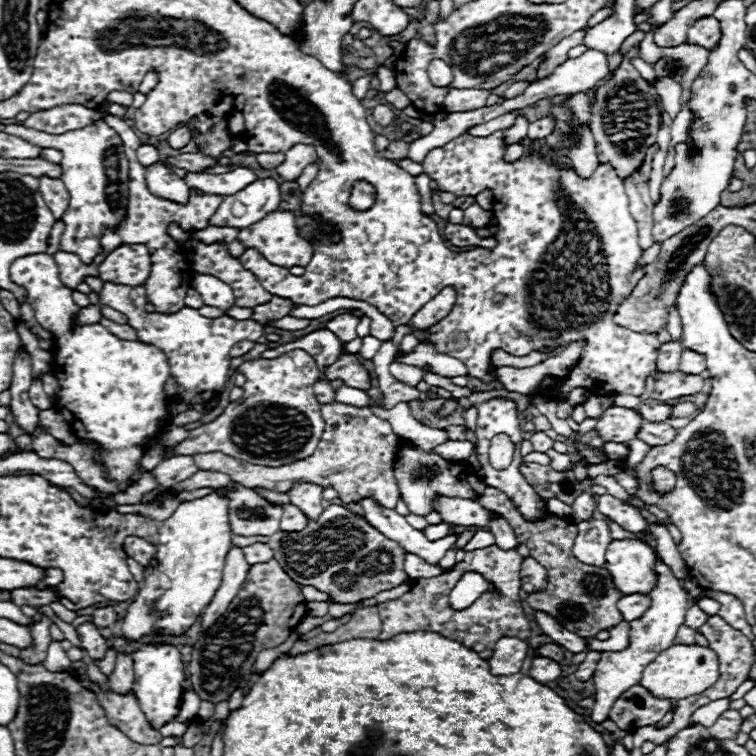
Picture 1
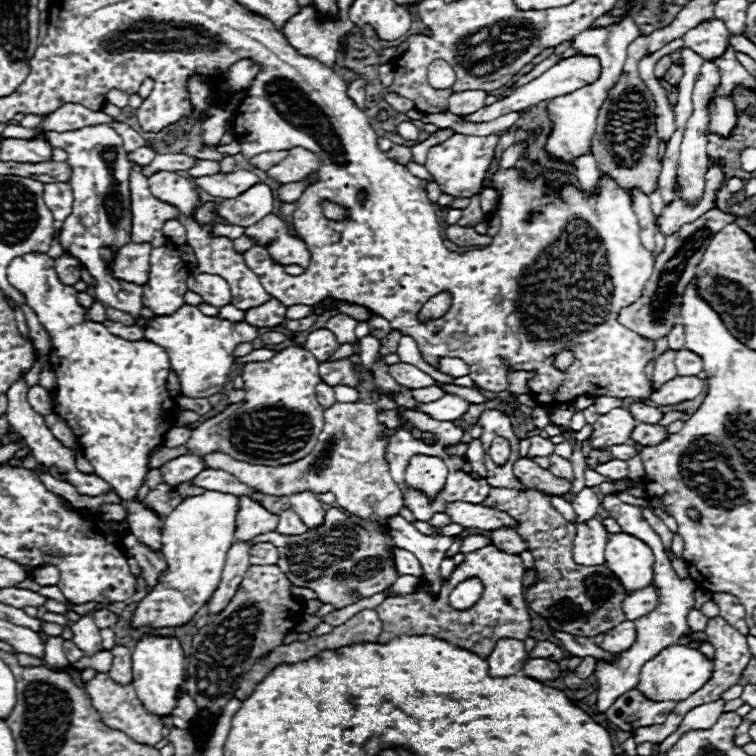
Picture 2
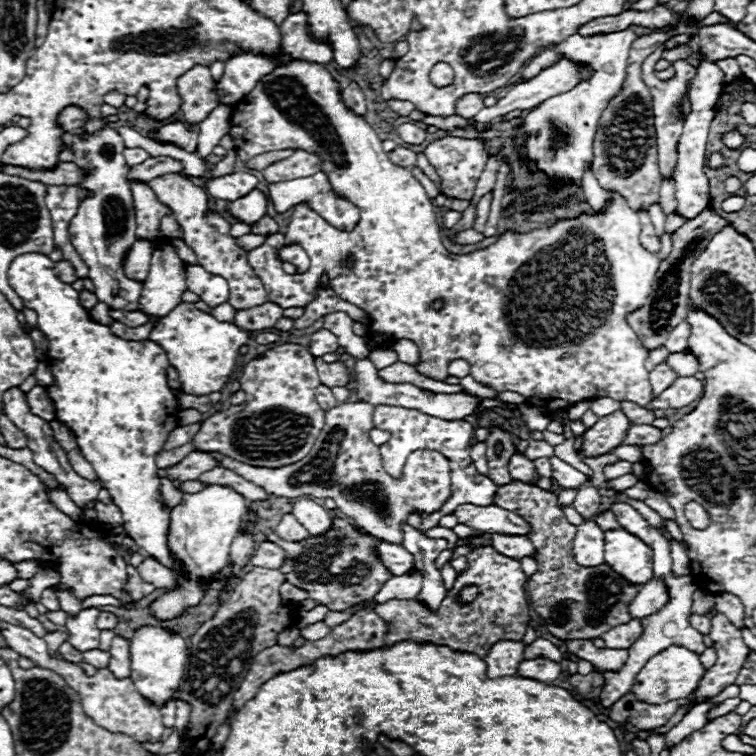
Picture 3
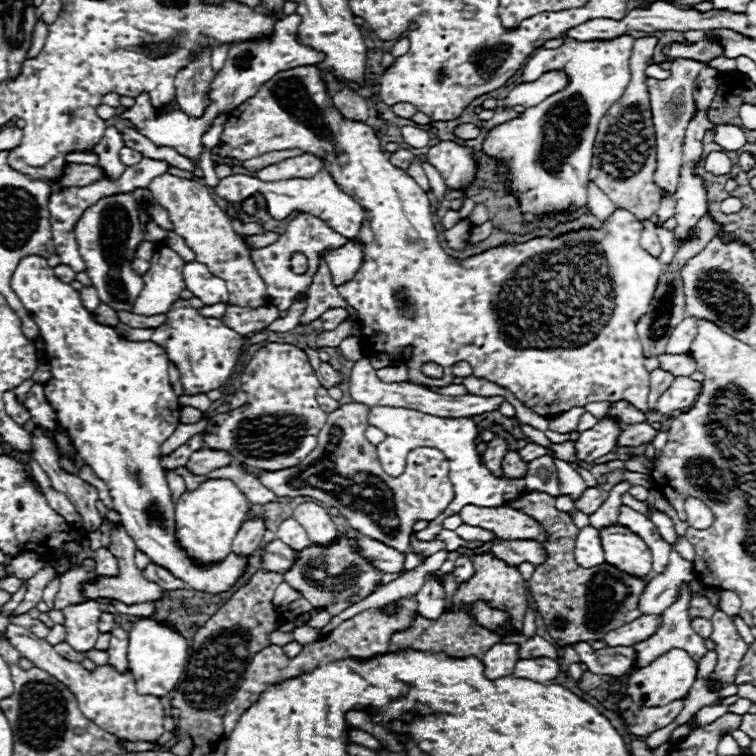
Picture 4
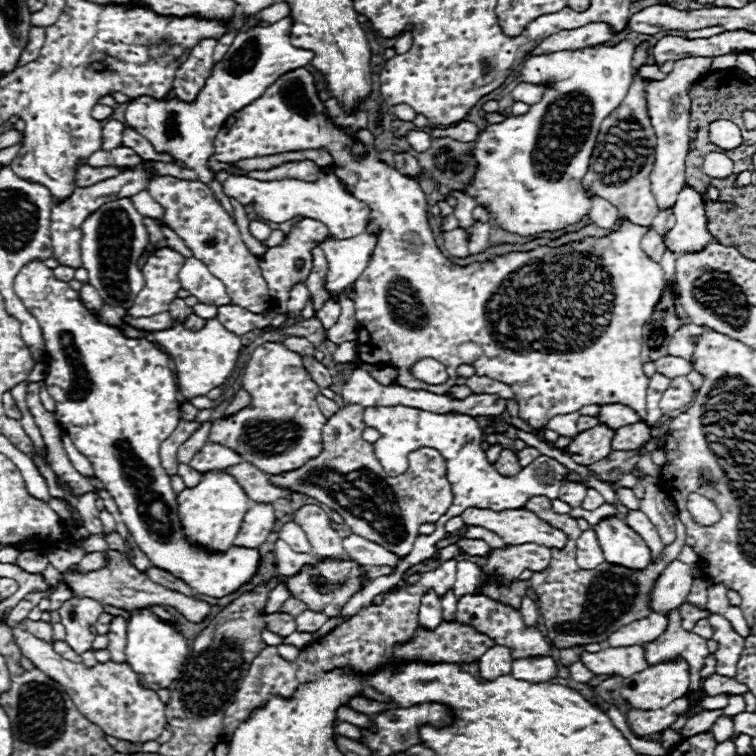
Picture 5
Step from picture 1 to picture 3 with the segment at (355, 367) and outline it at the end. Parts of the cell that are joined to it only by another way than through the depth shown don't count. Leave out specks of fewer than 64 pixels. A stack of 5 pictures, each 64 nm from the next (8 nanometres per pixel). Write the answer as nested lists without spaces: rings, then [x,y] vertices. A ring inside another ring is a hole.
[[[334,362],[334,364],[316,364],[318,376],[322,380],[324,386],[334,388],[334,386],[346,386],[350,382],[350,374],[344,368],[342,362]]]

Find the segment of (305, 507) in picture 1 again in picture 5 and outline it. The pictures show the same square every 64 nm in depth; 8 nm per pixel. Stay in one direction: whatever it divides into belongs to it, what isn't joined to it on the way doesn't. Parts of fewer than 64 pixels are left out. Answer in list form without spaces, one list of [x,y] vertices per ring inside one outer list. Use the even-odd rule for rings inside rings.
[[[314,504],[302,506],[300,510],[294,512],[294,520],[296,520],[296,524],[300,524],[304,528],[304,532],[312,544],[314,556],[318,560],[324,560],[328,556],[332,556],[332,560],[352,560],[344,552],[338,532],[330,528],[330,518],[322,508],[318,508]]]

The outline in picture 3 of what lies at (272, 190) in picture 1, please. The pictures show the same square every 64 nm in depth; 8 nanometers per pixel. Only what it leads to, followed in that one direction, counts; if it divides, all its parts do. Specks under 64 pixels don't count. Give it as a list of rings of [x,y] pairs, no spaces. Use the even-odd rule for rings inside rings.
[[[252,190],[248,196],[230,202],[228,212],[244,224],[254,224],[264,216],[266,206],[268,206],[266,196],[260,190]]]

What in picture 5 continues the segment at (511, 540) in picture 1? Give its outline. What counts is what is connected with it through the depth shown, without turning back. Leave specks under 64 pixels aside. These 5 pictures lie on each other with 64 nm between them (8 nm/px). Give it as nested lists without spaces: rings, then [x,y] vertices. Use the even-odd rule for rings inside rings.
[[[520,544],[520,546],[508,546],[504,550],[492,550],[492,556],[486,558],[486,564],[482,566],[484,574],[496,574],[500,578],[500,584],[510,586],[524,570],[542,572],[548,568],[552,558],[552,552],[546,546],[538,544]]]

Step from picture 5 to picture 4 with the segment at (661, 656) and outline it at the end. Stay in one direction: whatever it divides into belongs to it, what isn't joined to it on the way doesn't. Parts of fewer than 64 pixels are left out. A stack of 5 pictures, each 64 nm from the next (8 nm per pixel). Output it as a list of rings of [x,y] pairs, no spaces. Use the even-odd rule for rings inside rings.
[[[686,586],[680,592],[680,598],[662,614],[662,626],[658,628],[658,632],[648,640],[636,644],[638,668],[644,668],[644,664],[650,664],[652,660],[656,660],[656,656],[668,652],[668,648],[684,648],[692,656],[692,660],[696,662],[702,660],[708,648],[704,644],[704,638],[690,628],[688,604],[690,604],[690,588]]]

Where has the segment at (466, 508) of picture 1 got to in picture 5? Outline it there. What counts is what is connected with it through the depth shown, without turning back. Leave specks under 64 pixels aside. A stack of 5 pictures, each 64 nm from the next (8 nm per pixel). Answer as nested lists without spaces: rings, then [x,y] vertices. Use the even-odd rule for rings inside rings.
[[[468,508],[462,514],[462,520],[468,526],[482,526],[496,532],[500,538],[504,538],[506,544],[532,542],[546,548],[564,548],[564,544],[568,544],[568,536],[564,532],[560,532],[558,528],[550,528],[534,512],[522,508],[504,512]]]

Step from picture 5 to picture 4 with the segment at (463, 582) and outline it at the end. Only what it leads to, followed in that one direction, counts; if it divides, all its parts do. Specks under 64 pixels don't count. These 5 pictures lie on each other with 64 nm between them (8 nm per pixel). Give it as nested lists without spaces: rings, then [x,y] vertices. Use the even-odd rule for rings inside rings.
[[[460,556],[460,558],[456,560],[454,580],[460,584],[460,582],[464,582],[464,580],[470,580],[470,576],[472,576],[472,574],[474,574],[474,566],[472,566],[472,562],[470,562],[468,558]]]

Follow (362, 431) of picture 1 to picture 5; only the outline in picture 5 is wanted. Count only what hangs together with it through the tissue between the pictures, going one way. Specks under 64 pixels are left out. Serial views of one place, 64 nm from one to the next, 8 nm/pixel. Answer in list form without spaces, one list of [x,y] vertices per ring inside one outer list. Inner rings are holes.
[[[346,406],[330,416],[324,424],[324,450],[318,458],[306,462],[302,468],[272,476],[274,484],[292,488],[300,494],[312,496],[318,502],[336,510],[346,526],[388,552],[404,558],[412,552],[420,536],[420,524],[434,524],[452,504],[452,488],[446,480],[446,462],[434,448],[420,448],[408,455],[409,467],[400,476],[388,476],[374,456],[370,442],[362,440],[364,408]]]

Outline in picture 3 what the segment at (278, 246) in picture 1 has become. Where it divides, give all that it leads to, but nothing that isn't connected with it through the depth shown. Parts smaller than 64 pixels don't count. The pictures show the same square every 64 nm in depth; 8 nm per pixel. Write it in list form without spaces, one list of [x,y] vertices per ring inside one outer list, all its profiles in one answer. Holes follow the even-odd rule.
[[[264,216],[260,220],[260,224],[254,224],[254,230],[252,232],[254,234],[274,234],[274,232],[278,232],[278,226],[276,226],[276,222],[272,218]],[[298,244],[284,246],[284,248],[280,250],[280,256],[282,256],[282,260],[284,260],[284,262],[294,264],[298,272],[306,272],[306,270],[308,270],[308,266],[310,266],[310,258],[308,258],[308,254],[306,254]]]

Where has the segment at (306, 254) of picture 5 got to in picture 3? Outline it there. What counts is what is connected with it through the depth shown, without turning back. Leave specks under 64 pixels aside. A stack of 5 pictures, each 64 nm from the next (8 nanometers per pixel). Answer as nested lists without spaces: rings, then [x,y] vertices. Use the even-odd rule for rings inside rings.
[[[292,62],[276,68],[270,76],[264,76],[248,98],[232,110],[228,134],[234,140],[236,156],[244,162],[256,154],[286,148],[300,148],[320,156],[322,170],[332,182],[334,192],[360,208],[360,222],[356,228],[352,232],[342,232],[330,226],[306,204],[300,204],[294,208],[286,234],[272,234],[262,246],[248,252],[248,264],[256,268],[268,298],[274,304],[280,304],[280,308],[306,306],[314,298],[320,274],[328,272],[334,292],[342,300],[366,312],[370,320],[366,336],[370,336],[376,346],[398,340],[412,340],[418,346],[420,362],[414,368],[426,378],[444,382],[450,376],[448,364],[462,358],[470,362],[470,374],[476,382],[488,384],[498,392],[512,390],[524,398],[536,398],[526,402],[544,414],[554,414],[556,410],[566,410],[576,402],[604,396],[612,400],[630,400],[644,408],[650,404],[650,382],[648,370],[644,368],[648,350],[628,326],[626,316],[628,312],[644,306],[660,260],[656,254],[642,248],[638,240],[638,214],[628,208],[624,198],[612,198],[612,204],[604,214],[556,222],[550,228],[526,234],[506,232],[496,240],[496,244],[484,250],[464,256],[450,254],[442,246],[440,227],[432,214],[432,202],[428,202],[428,194],[420,182],[410,174],[410,170],[390,162],[374,128],[369,126],[364,116],[356,116],[346,110],[338,98],[338,82],[322,64],[316,62]],[[284,244],[300,244],[308,252],[308,272],[286,274],[282,270],[284,262],[276,256],[276,252]],[[346,254],[354,254],[356,258],[352,268],[338,264]],[[434,300],[442,300],[440,310],[432,308]]]

